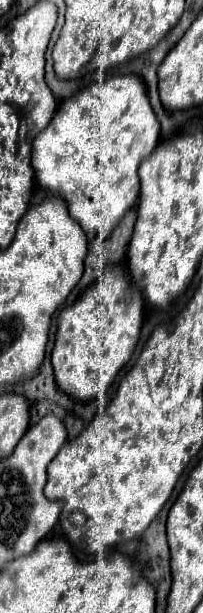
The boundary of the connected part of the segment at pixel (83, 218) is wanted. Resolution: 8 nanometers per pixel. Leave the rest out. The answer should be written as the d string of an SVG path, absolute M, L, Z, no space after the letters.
M137 75L108 76L88 86L61 101L51 123L35 137L31 167L35 169L35 179L41 187L61 195L69 203L69 213L81 225L81 229L102 240L107 238L121 217L137 203L137 167L141 159L149 157L159 143L159 121L149 105L145 83Z

